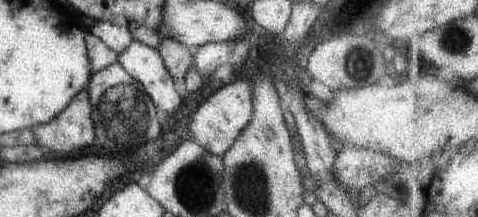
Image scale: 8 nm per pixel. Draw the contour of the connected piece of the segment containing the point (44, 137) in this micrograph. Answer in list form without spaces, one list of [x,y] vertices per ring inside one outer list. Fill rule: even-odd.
[[[86,88],[79,90],[55,118],[32,130],[35,145],[59,156],[69,156],[87,148],[94,142],[94,130]]]

